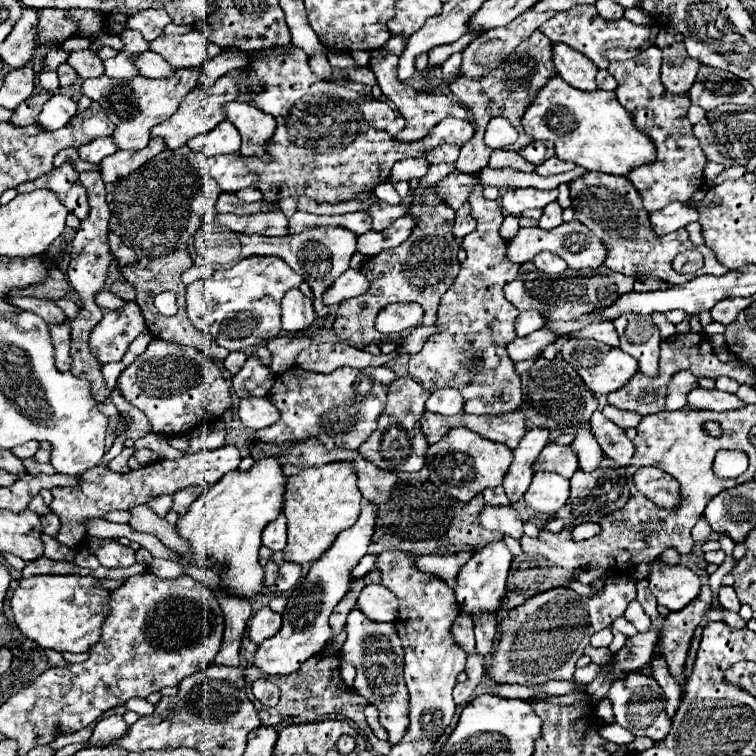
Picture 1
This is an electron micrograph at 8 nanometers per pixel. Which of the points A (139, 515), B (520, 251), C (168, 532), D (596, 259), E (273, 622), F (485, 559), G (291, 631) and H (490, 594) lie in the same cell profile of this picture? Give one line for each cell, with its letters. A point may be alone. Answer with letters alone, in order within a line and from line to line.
A C
B D
E
F H
G

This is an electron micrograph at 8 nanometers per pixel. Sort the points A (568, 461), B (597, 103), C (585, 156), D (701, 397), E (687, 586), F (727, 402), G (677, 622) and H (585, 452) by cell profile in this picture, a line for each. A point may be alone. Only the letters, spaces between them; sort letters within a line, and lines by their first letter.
A
B C
D F
E
G
H

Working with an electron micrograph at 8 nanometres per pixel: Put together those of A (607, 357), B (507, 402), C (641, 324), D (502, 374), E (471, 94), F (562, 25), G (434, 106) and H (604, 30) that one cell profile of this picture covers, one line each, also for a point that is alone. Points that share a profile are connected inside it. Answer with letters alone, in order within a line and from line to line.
A
B D
C
E
F H
G

